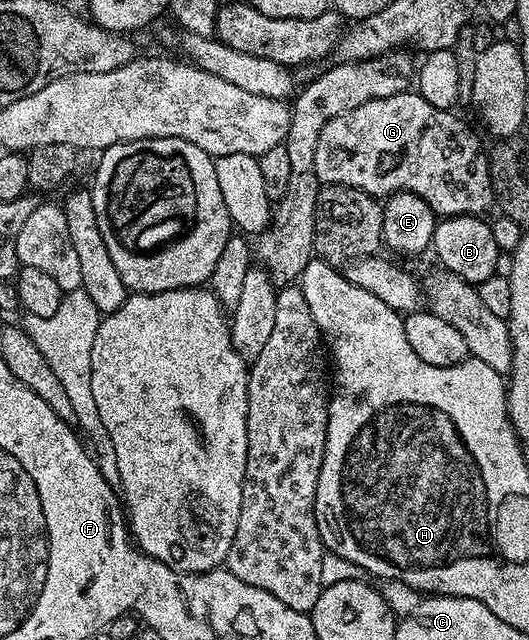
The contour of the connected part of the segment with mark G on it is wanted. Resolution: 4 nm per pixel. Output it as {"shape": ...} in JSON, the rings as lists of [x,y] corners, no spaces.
{"shape":[[[410,89],[391,97],[367,101],[363,105],[359,105],[359,109],[351,109],[339,117],[331,117],[331,121],[327,121],[327,125],[323,125],[323,133],[319,133],[319,145],[315,145],[315,173],[318,184],[354,187],[374,197],[388,197],[396,195],[398,191],[410,191],[423,197],[423,201],[427,201],[427,205],[431,205],[431,209],[438,217],[451,215],[484,216],[485,210],[491,205],[494,206],[495,203],[491,189],[491,177],[489,176],[489,156],[486,148],[484,146],[481,148],[480,137],[459,116],[453,114],[457,113],[452,110],[435,109],[435,105],[427,105],[427,101],[423,101],[423,97],[417,94],[416,90]]]}

